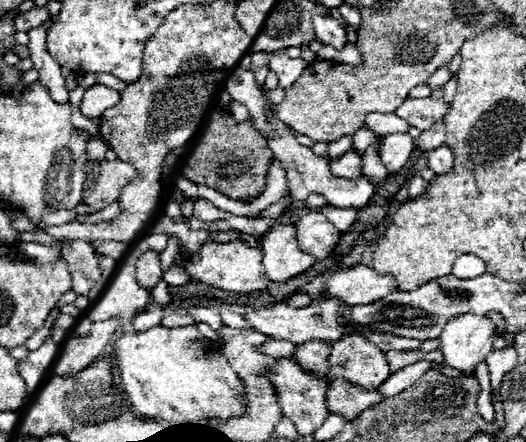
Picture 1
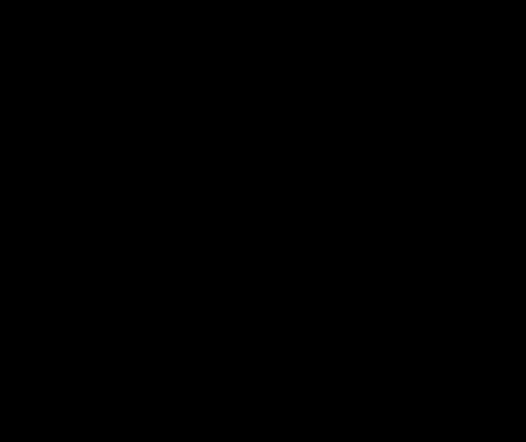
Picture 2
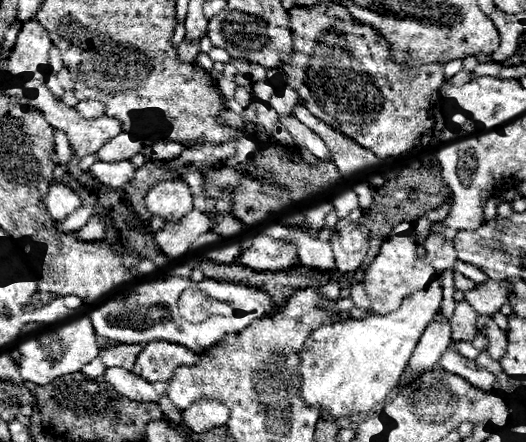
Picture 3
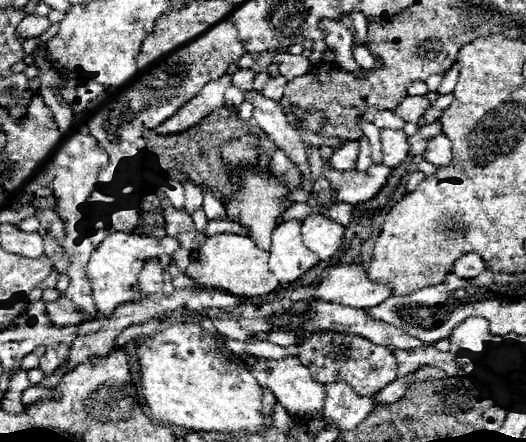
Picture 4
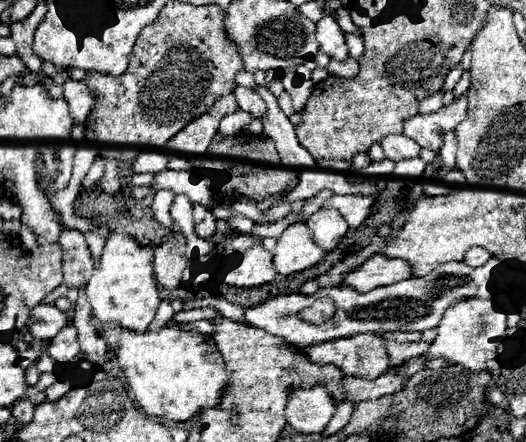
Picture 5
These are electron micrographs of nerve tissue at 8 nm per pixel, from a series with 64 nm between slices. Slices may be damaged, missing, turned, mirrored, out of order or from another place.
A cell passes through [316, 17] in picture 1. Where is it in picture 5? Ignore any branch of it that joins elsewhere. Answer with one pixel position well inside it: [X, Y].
[332, 39]

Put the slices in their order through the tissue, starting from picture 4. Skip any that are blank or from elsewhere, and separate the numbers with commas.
4, 1, 5, 3

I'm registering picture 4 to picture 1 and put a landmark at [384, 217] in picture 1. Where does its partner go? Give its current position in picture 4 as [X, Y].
[385, 213]

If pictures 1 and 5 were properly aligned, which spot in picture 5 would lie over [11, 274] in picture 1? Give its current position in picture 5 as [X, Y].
[6, 266]

